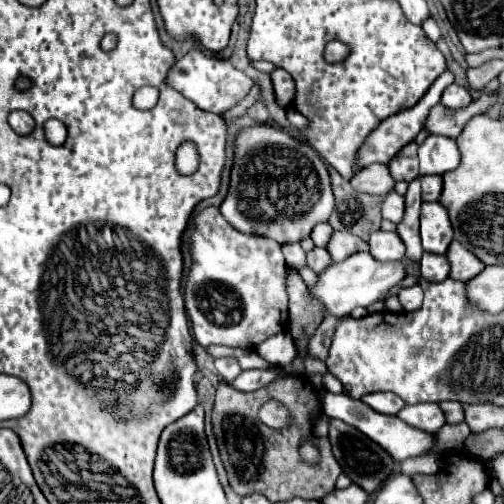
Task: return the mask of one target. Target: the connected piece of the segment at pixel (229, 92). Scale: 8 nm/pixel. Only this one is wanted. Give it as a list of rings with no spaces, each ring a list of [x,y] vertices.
[[[193,47],[183,59],[179,59],[171,67],[165,83],[175,91],[183,93],[187,99],[191,99],[199,109],[217,115],[233,107],[253,85],[253,81],[245,73],[235,69],[229,59],[207,59],[197,47]]]

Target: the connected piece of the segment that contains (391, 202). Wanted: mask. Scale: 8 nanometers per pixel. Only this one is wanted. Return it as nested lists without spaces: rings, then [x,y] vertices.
[[[391,191],[383,201],[383,219],[399,223],[401,217],[403,217],[403,195]]]

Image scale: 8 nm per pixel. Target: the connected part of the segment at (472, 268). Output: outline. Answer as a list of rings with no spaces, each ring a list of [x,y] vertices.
[[[457,241],[451,243],[451,247],[447,249],[447,259],[451,263],[451,279],[457,281],[469,281],[475,275],[479,275],[483,271],[483,263],[479,263],[479,259],[475,259],[475,255],[471,255],[465,247],[461,247]]]

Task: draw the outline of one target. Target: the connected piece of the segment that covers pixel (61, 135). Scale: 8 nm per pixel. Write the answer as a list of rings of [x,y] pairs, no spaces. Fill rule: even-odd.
[[[49,119],[45,123],[45,137],[51,145],[63,145],[67,139],[67,129],[61,129],[61,121]]]

